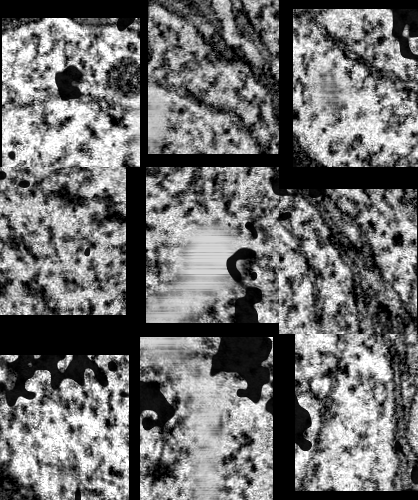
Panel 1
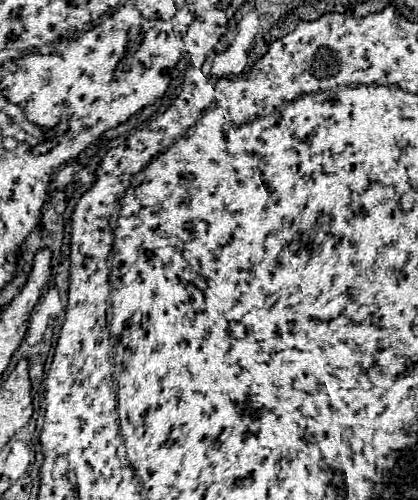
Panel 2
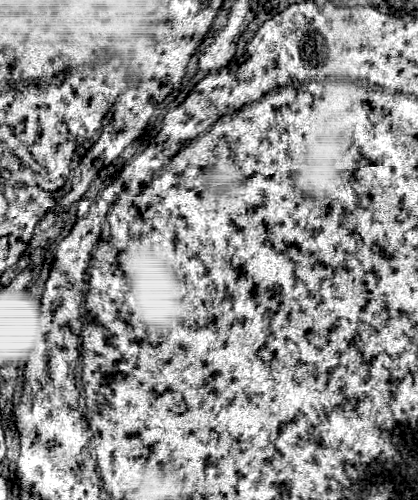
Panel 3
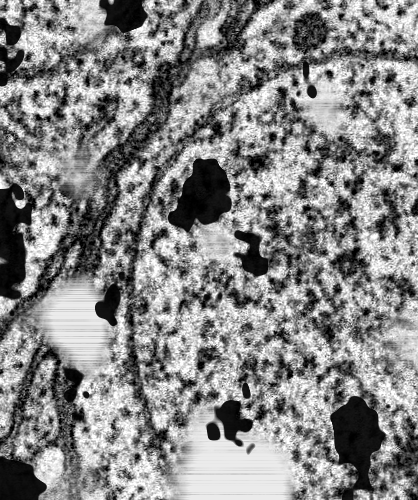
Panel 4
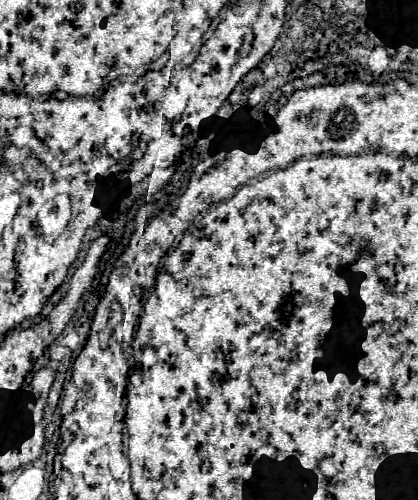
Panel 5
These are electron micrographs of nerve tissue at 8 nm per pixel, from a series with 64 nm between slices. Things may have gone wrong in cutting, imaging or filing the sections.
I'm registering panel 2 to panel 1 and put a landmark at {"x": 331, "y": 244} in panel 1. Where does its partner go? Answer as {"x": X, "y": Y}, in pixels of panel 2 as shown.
{"x": 89, "y": 183}

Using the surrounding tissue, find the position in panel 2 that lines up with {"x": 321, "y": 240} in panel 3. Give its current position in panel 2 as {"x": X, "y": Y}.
{"x": 369, "y": 231}

